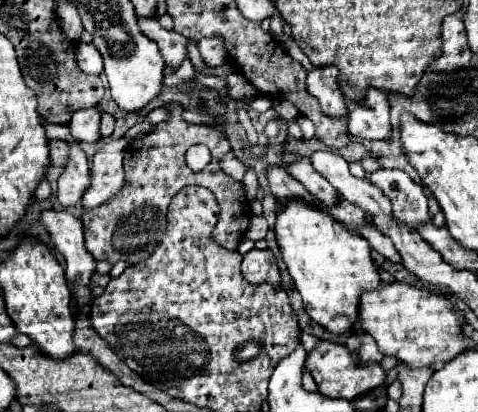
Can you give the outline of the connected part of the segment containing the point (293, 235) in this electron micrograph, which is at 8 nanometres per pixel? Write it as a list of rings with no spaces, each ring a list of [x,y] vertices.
[[[301,200],[287,202],[281,214],[277,214],[275,236],[307,314],[333,334],[357,330],[355,324],[359,320],[361,294],[381,286],[379,272],[369,254],[369,242]]]

